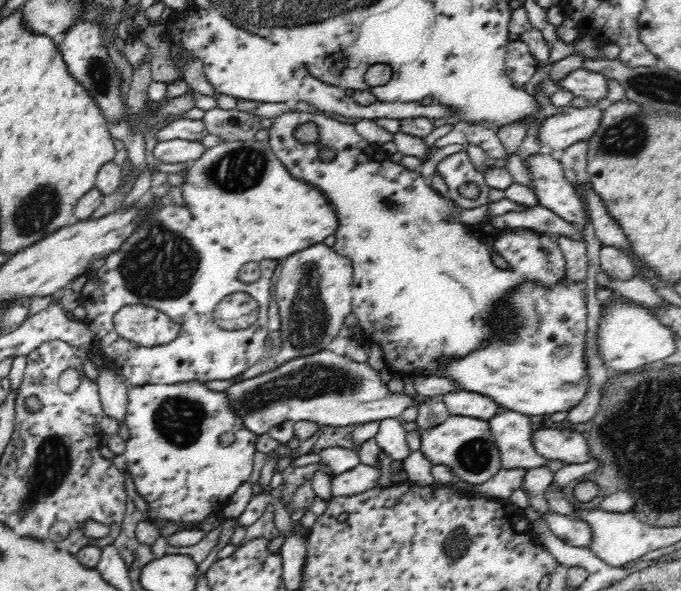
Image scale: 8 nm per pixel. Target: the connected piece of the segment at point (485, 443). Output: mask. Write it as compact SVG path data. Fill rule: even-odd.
M450 415L444 422L422 428L416 421L404 422L407 432L417 432L420 439L418 452L430 462L431 466L446 466L461 482L482 484L488 482L500 469L500 451L496 446L493 434L490 432L487 421L468 416Z

